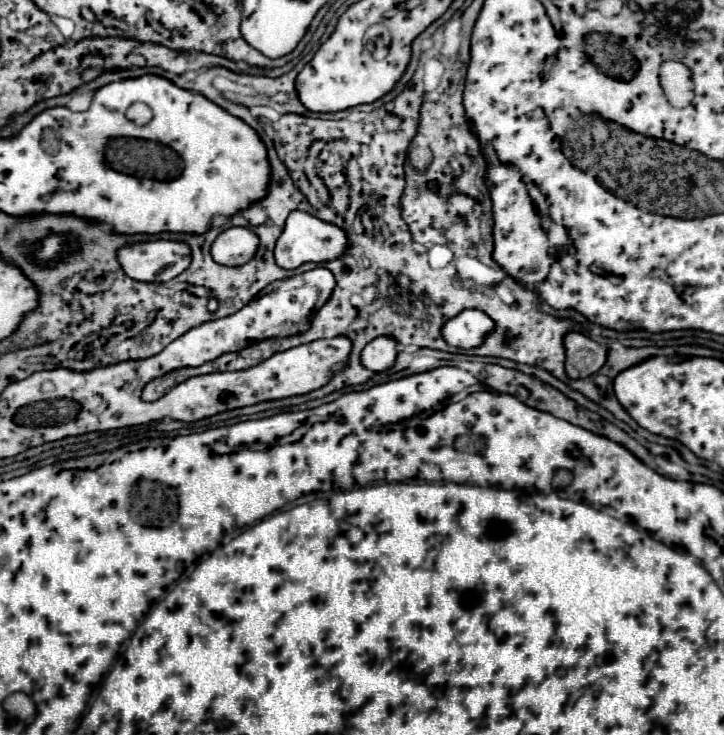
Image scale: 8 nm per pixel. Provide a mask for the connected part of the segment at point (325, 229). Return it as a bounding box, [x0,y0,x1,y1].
[274,210,350,270]

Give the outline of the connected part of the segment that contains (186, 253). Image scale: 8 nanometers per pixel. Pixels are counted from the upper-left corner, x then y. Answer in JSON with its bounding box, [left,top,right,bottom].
[118,240,190,282]

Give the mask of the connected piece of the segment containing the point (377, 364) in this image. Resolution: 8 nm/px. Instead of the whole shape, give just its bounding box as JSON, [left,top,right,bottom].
[362,336,398,372]

